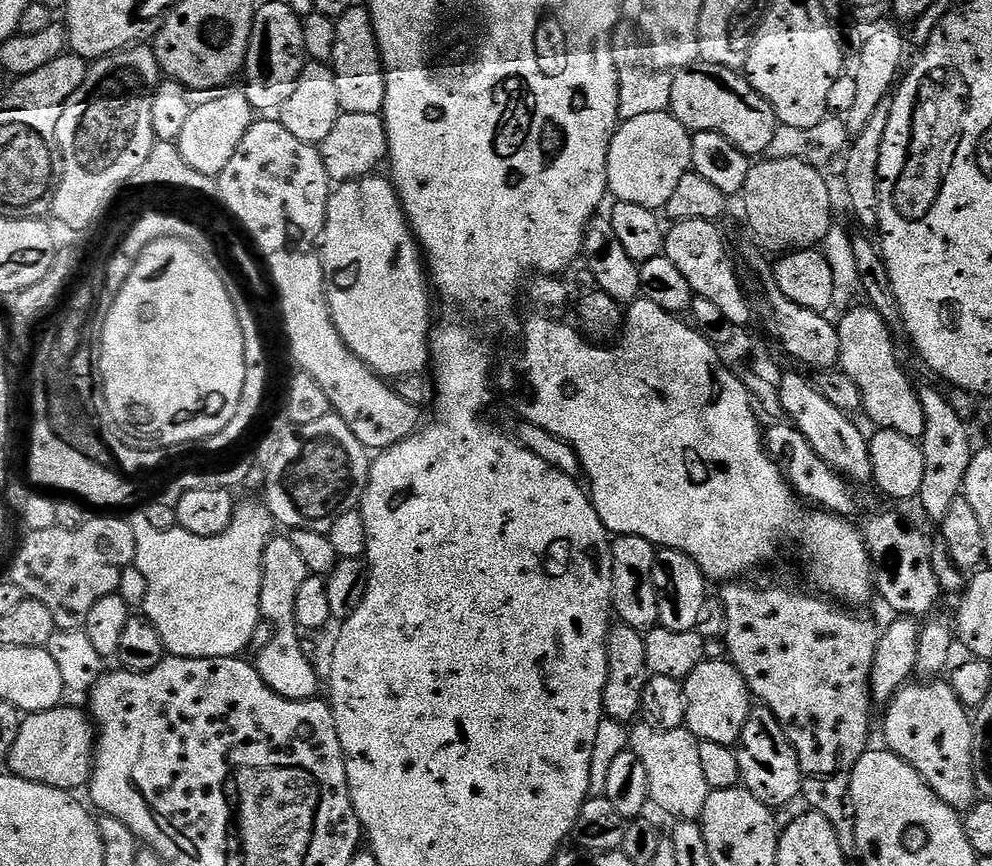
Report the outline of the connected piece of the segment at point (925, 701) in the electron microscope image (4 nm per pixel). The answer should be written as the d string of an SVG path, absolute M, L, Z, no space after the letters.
M912 682L901 687L887 705L888 713L884 716L884 736L888 739L887 747L903 758L934 790L942 802L957 810L967 810L976 803L976 775L972 773L972 722L969 709L962 706L958 694L954 694L951 683Z

